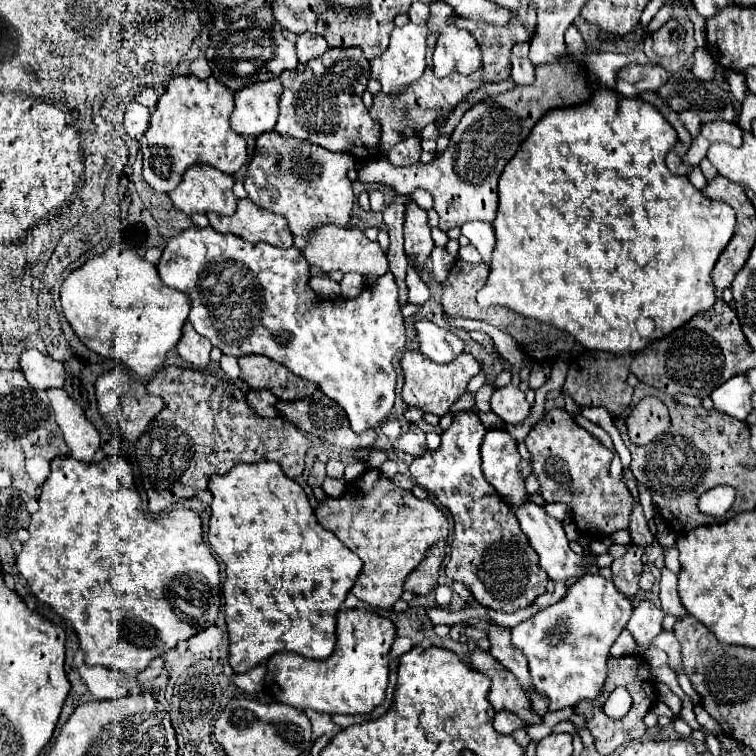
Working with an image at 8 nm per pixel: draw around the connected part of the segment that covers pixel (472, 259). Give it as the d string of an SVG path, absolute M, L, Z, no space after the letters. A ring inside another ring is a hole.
M473 245L461 247L461 249L459 249L459 257L461 257L463 261L469 261L469 263L481 263L481 255L479 255L479 251L477 251Z

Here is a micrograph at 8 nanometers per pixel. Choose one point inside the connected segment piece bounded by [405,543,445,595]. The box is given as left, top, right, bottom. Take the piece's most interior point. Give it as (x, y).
(423, 580)

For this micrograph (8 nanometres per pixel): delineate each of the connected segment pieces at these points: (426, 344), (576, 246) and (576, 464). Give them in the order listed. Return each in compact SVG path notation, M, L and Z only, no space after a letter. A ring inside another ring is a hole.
M419 319L415 323L415 331L421 353L435 363L451 363L451 359L463 353L463 339L449 329L441 329L427 319Z
M611 89L595 91L591 101L581 103L577 107L549 111L535 125L535 129L525 139L523 147L515 153L515 157L507 163L499 179L499 211L493 221L497 245L493 251L491 273L487 277L485 287L477 295L477 303L481 307L491 307L491 305L509 307L519 315L533 317L561 331L567 331L585 349L597 349L597 351L609 351L609 353L639 353L647 347L647 343L667 337L669 333L673 333L675 329L691 321L695 315L709 311L717 301L715 287L711 281L711 271L721 251L733 237L735 211L725 201L703 197L701 191L695 189L687 177L673 175L667 169L665 155L671 147L675 147L675 143L677 143L675 129L663 119L663 115L651 103L645 103L639 97L633 97L633 99L623 97L621 93ZM641 315L649 317L655 323L655 331L651 333L649 339L639 337L639 331L635 327L635 321Z
M551 409L527 435L525 445L533 455L533 471L541 483L541 497L549 503L563 501L573 511L573 521L583 533L611 535L627 529L631 491L609 475L613 453L589 431L579 427L565 409Z

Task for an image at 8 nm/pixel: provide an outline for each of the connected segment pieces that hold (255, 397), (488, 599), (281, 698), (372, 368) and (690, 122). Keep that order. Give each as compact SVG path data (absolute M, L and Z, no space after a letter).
M251 389L247 393L247 405L261 417L277 417L279 413L275 411L275 403L277 403L275 395L267 389L259 389L259 391Z
M461 411L453 417L451 427L441 433L441 449L425 451L425 455L411 463L409 471L417 485L433 489L437 499L447 503L447 511L455 521L451 557L445 567L447 577L463 581L483 607L513 613L529 607L543 595L549 577L539 567L539 559L527 543L511 507L499 503L499 497L491 491L491 483L479 471L479 443L485 433L487 429L479 421L477 411Z
M339 609L337 613L337 645L331 657L323 661L311 661L295 653L275 653L267 659L265 685L279 703L287 703L301 711L319 711L319 713L341 713L341 715L365 715L371 713L385 699L387 679L389 679L389 661L391 643L395 639L395 625L367 609Z
M191 225L175 235L163 249L157 269L167 287L189 295L191 325L199 335L207 337L213 347L221 349L223 355L265 355L285 365L293 375L317 383L329 399L345 409L355 433L375 429L387 419L395 399L393 357L405 347L403 315L397 301L399 287L391 271L381 275L373 285L365 285L363 293L355 299L327 301L317 297L309 287L309 267L299 249L281 249L269 243L251 245L235 235L217 233L211 225Z
M683 111L683 113L679 113L679 119L687 127L687 131L691 133L691 137L697 137L699 135L699 127L701 127L699 115L695 115L693 111Z

